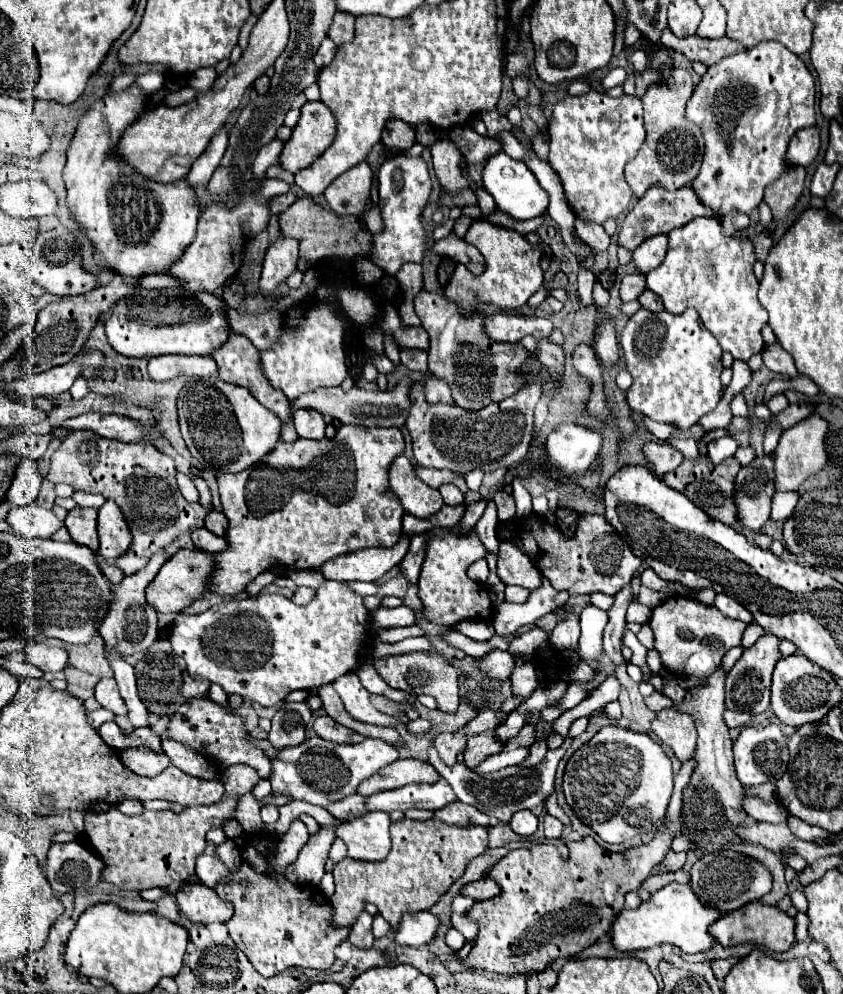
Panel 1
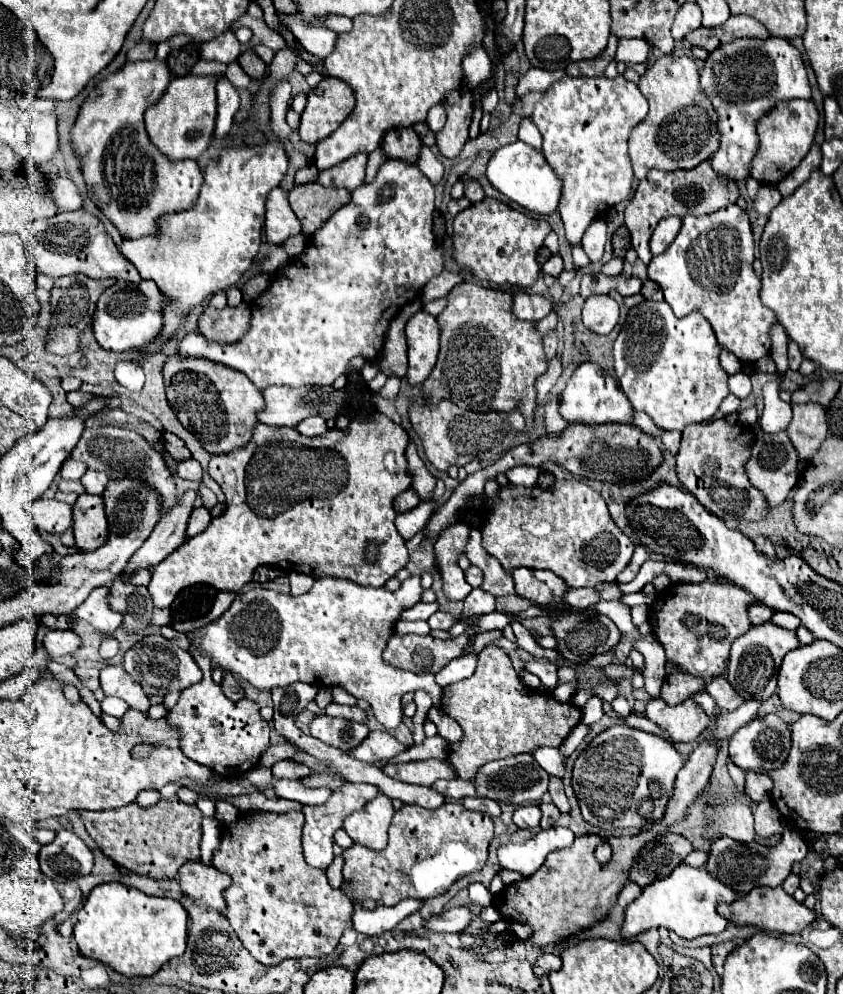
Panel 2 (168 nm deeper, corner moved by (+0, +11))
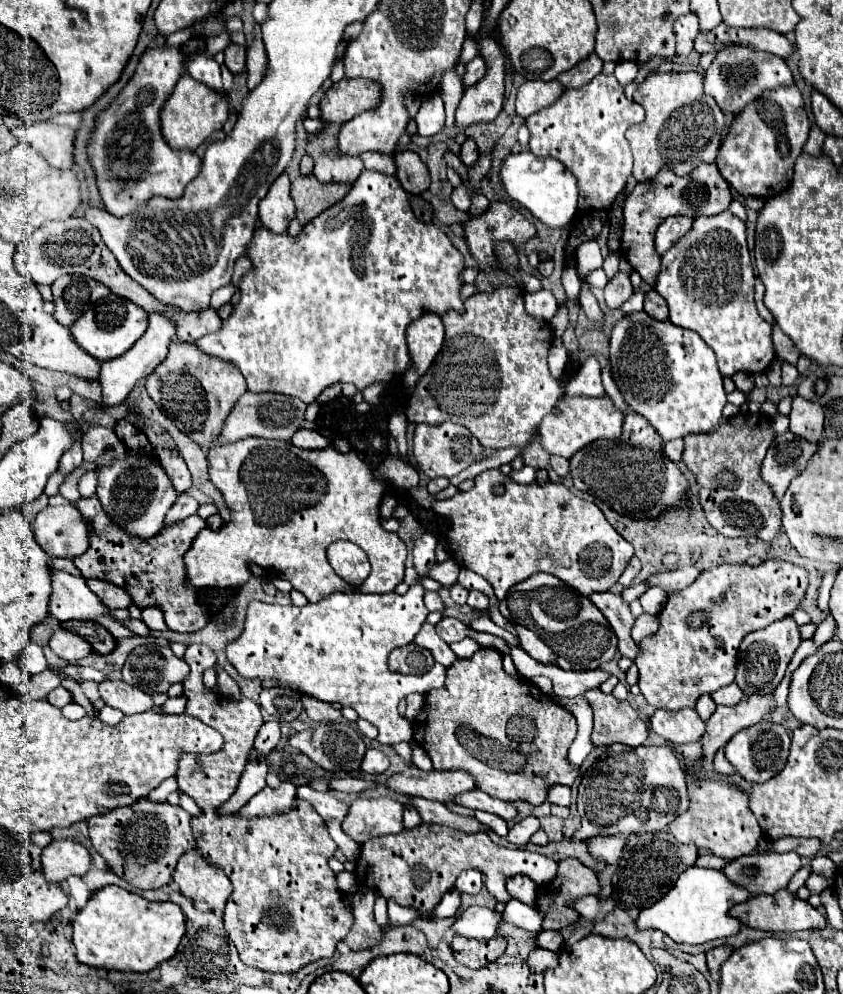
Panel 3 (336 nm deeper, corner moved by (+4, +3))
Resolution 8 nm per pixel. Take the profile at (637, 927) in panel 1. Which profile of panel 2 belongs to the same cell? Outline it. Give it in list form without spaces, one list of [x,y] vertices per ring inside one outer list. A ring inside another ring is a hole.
[[[678,865],[668,877],[658,879],[642,889],[642,895],[634,899],[624,911],[624,925],[622,925],[622,939],[636,937],[648,929],[666,927],[674,931],[682,939],[696,939],[700,935],[712,935],[726,929],[728,919],[716,913],[720,903],[732,903],[738,895],[710,877],[704,867],[690,867]]]

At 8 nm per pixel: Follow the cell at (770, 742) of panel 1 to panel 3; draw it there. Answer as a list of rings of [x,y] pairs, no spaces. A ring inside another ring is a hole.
[[[760,721],[756,725],[750,725],[750,727],[738,731],[728,741],[726,759],[732,763],[732,767],[736,769],[736,773],[742,779],[746,779],[750,783],[766,783],[768,779],[778,775],[778,771],[786,765],[788,749],[790,749],[790,735],[786,733],[786,729],[778,723]]]

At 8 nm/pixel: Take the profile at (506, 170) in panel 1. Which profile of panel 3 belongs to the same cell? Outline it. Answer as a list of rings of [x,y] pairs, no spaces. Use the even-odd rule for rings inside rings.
[[[530,151],[512,153],[504,159],[500,169],[502,185],[510,199],[524,205],[534,217],[548,227],[566,227],[578,209],[578,185],[566,167],[550,157],[536,157]]]

